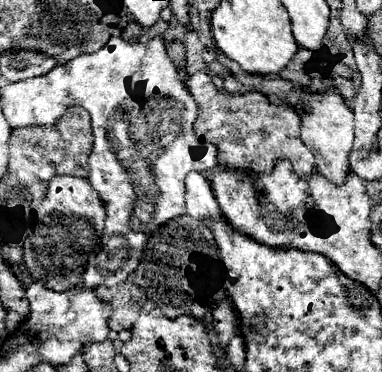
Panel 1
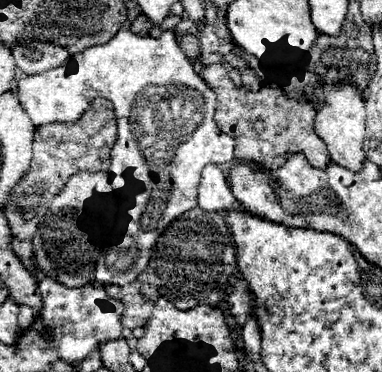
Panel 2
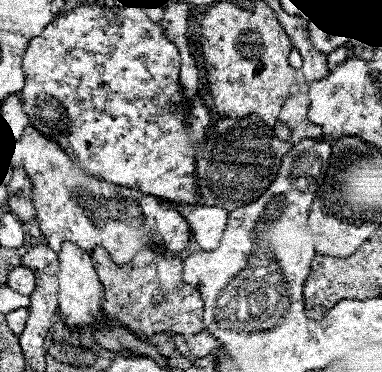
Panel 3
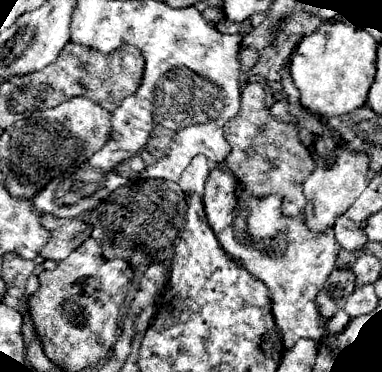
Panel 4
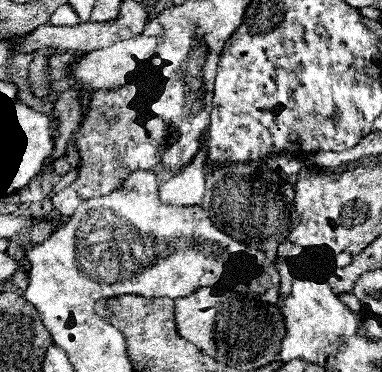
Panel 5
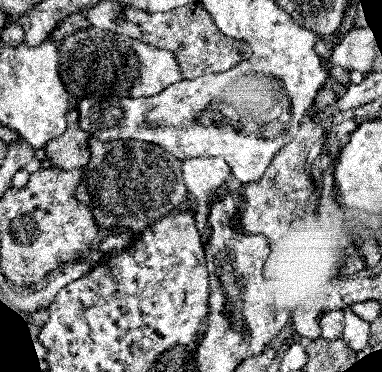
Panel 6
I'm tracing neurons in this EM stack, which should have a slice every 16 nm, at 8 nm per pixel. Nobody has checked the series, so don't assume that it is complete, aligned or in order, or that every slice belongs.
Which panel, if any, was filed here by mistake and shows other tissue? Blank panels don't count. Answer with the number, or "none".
none

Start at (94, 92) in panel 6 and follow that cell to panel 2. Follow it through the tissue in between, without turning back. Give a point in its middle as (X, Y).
(69, 240)

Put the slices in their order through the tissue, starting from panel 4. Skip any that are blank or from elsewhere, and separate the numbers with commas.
4, 1, 2, 3, 5, 6

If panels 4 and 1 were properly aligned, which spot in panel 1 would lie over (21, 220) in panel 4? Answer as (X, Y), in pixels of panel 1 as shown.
(78, 304)

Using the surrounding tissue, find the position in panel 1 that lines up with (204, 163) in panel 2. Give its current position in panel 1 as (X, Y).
(186, 172)

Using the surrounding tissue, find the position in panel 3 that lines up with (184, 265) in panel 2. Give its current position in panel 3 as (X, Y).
(248, 159)

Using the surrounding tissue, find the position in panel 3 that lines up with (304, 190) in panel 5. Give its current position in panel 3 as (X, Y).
(224, 104)

